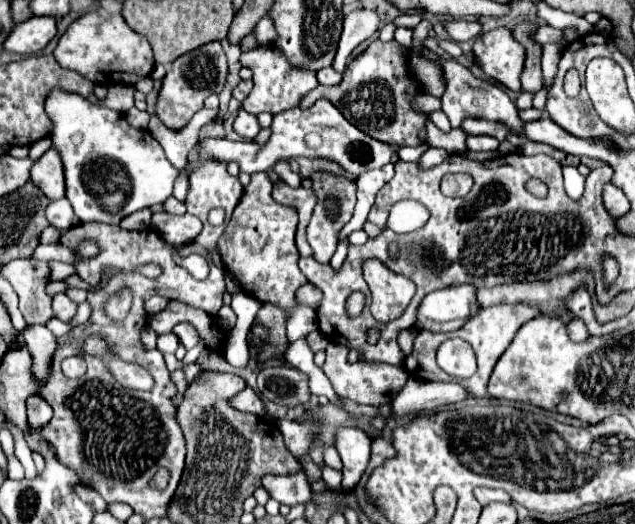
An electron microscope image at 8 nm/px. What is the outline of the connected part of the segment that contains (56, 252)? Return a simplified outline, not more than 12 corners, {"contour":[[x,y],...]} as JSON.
{"contour":[[61,242],[37,246],[31,258],[73,264],[73,252]]}

